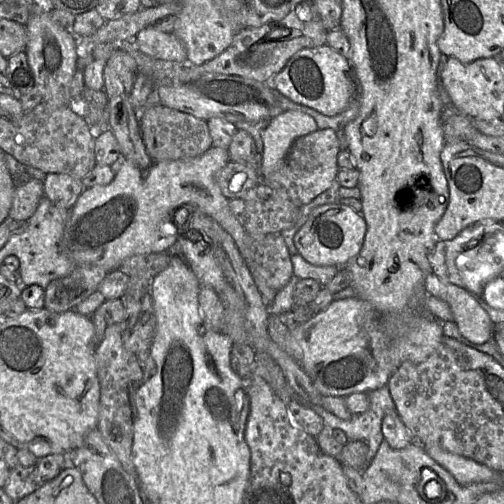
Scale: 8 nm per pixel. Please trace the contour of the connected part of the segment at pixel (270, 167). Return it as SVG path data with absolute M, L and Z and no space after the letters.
M284 111L274 117L263 132L261 179L279 168L297 138L317 130L315 120L299 111Z

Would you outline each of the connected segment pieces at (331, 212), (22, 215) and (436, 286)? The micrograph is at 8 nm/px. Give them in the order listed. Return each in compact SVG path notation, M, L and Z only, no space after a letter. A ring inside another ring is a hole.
M341 203L316 207L294 236L298 253L316 266L344 267L361 250L366 235L366 221L361 213Z
M31 179L16 184L8 218L27 221L35 213L43 197L44 183L41 180Z
M431 272L425 279L425 291L449 305L459 332L470 342L482 344L493 339L496 325L467 289L444 282Z

